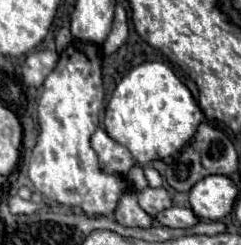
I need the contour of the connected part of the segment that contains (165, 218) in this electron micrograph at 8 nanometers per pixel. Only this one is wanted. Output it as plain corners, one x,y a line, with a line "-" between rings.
171,206
163,212
159,212
159,216
155,216
155,220
161,222
163,226
167,226
167,228
189,228
189,226
197,224
193,210
177,208
177,206

